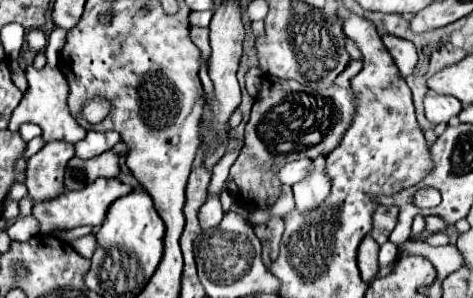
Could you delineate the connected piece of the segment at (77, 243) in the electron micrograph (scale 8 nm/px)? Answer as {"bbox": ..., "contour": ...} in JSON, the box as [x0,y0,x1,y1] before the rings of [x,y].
{"bbox":[72,234,96,258],"contour":[[[94,234],[76,238],[76,240],[72,242],[72,248],[74,248],[78,254],[82,254],[84,258],[92,258],[92,254],[94,254],[94,246],[96,246],[96,236],[94,236]]]}

